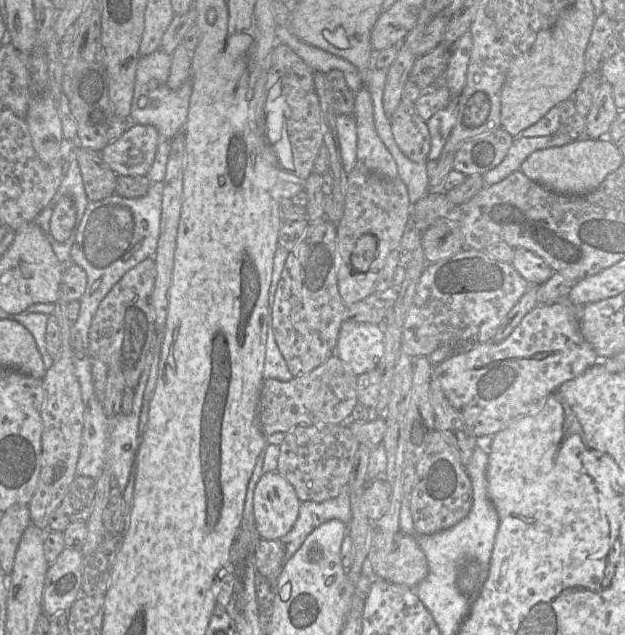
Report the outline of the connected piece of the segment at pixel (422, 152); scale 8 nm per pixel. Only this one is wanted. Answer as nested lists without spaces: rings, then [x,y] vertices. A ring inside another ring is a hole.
[[[400,102],[391,117],[391,129],[396,144],[407,158],[419,164],[427,164],[431,136],[427,122],[418,115],[414,102]]]

